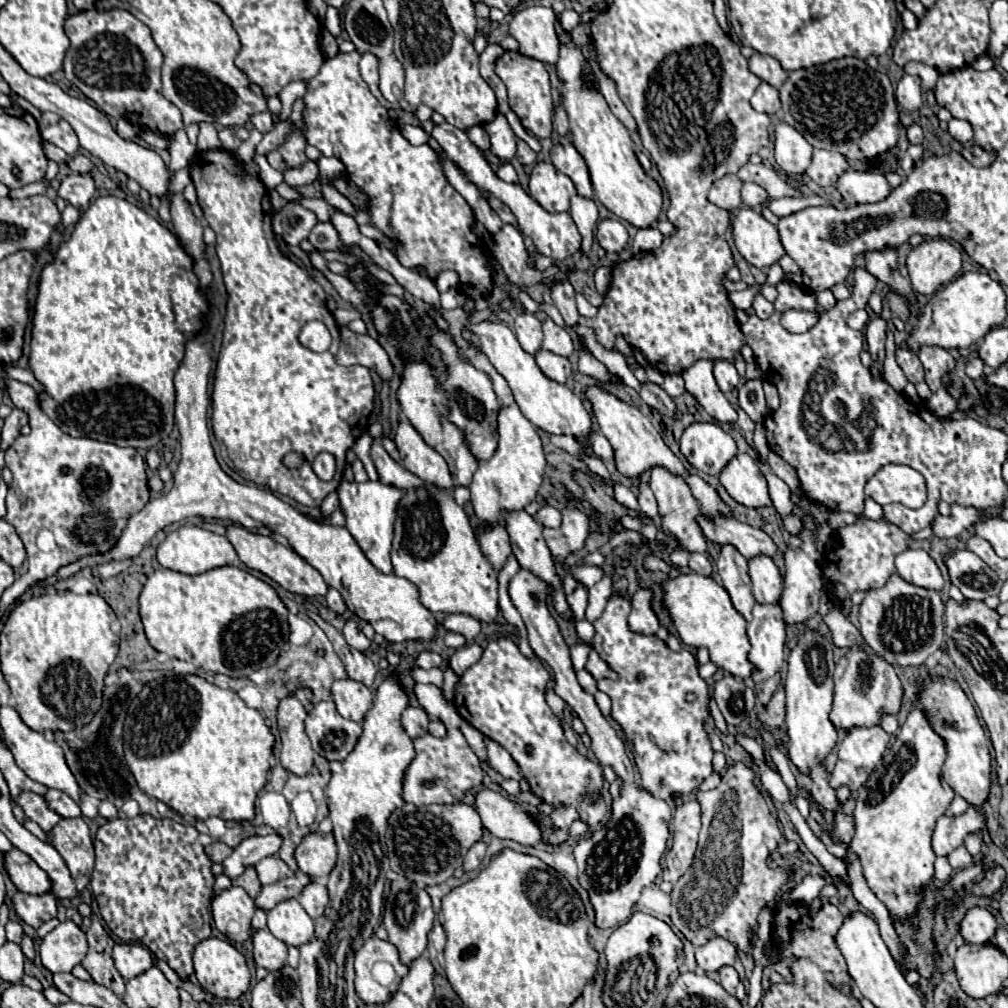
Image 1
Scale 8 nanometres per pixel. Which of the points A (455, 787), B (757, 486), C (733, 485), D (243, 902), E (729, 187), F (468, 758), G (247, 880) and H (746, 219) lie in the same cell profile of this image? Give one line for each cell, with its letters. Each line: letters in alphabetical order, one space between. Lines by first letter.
A F
B C
D
E
G
H

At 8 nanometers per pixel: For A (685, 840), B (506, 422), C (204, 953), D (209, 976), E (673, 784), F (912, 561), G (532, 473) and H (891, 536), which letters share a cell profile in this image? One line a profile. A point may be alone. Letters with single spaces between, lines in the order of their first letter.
A
B G
C D
E
F
H

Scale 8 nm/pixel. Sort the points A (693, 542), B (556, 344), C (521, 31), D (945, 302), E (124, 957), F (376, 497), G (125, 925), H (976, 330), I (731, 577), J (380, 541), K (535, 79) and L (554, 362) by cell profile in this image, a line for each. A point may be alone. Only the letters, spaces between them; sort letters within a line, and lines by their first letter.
A
B
C
D H
E
F J
G
I
K
L

